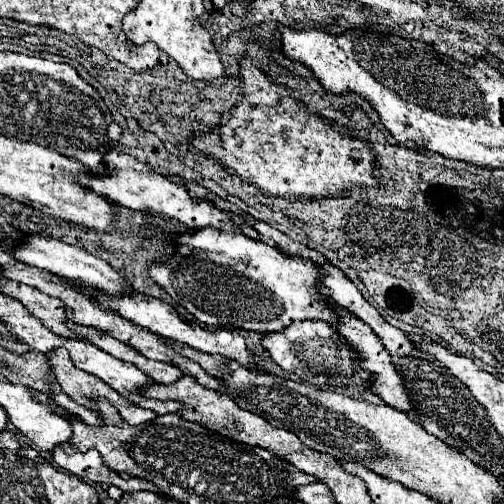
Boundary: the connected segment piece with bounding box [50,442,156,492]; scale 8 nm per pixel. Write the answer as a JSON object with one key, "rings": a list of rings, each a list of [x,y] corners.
{"rings":[[[66,442],[66,444],[56,446],[56,450],[52,450],[50,456],[62,470],[66,470],[78,478],[84,478],[92,484],[110,484],[110,486],[118,486],[124,492],[136,492],[136,490],[156,492],[156,486],[152,486],[152,482],[146,482],[142,478],[130,478],[130,480],[120,478],[120,474],[116,474],[104,466],[102,456],[96,450],[88,450],[88,452],[80,454]]]}

